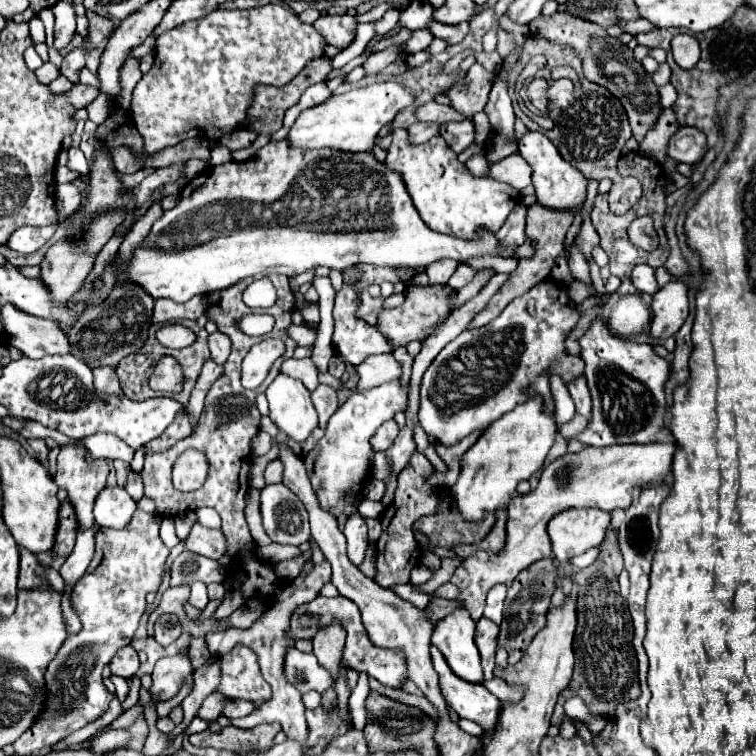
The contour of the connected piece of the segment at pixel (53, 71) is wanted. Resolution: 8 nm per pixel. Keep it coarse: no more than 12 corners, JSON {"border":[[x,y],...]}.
{"border":[[45,62],[35,70],[37,78],[45,84],[59,76],[51,62]]}

